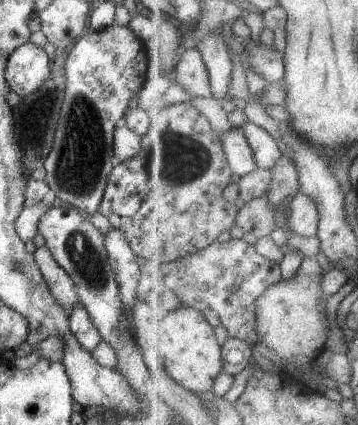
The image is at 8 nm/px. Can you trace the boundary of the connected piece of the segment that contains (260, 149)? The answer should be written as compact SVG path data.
M249 121L242 129L254 148L258 169L264 169L264 171L274 169L282 159L282 155L284 155L284 151L280 149L276 137L268 129Z

